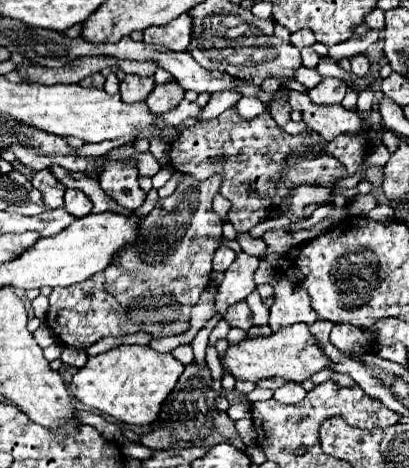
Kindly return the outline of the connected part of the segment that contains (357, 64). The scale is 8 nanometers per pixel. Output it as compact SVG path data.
M357 55L357 57L351 57L351 71L357 75L357 77L367 77L369 75L369 59L363 57L363 55Z

